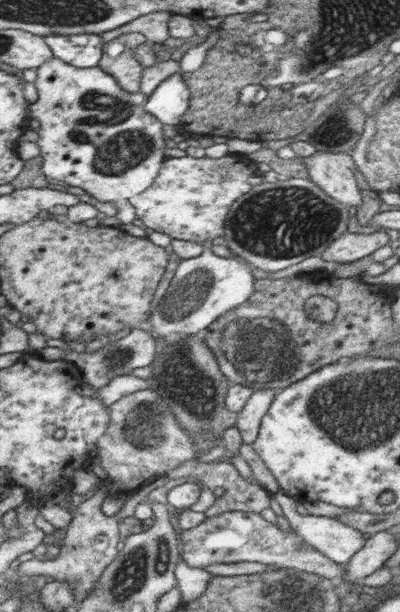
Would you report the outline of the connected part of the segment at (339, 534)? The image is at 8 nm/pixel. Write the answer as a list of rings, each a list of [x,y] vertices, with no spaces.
[[[279,488],[273,494],[273,499],[282,507],[284,516],[289,520],[290,526],[299,534],[300,538],[334,562],[341,565],[346,564],[366,544],[367,540],[362,531],[344,524],[340,519],[327,516],[299,515],[296,512],[296,504],[300,504],[300,502],[288,491]]]

